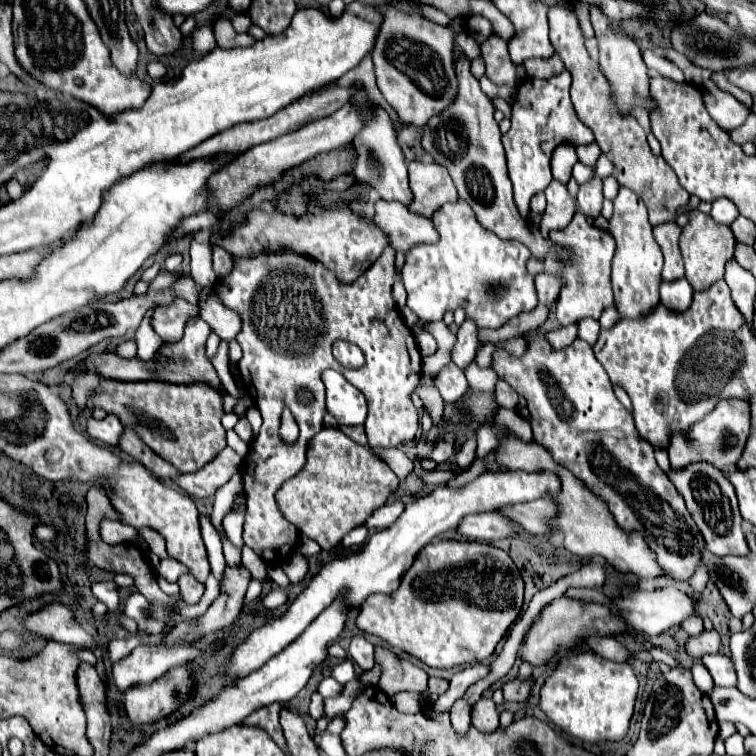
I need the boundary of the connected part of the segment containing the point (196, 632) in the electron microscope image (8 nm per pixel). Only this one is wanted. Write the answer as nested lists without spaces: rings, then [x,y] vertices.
[[[227,566],[223,572],[223,586],[221,586],[221,594],[215,598],[215,602],[209,606],[209,610],[193,620],[187,622],[179,622],[171,634],[167,634],[167,638],[163,642],[183,642],[187,638],[195,640],[199,636],[205,636],[213,630],[225,628],[229,624],[233,624],[233,620],[237,618],[241,606],[243,606],[243,598],[247,592],[247,586],[251,582],[251,574],[245,566]]]

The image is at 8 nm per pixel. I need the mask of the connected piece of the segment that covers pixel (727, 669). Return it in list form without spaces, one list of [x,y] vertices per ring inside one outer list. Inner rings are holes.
[[[705,654],[701,658],[703,666],[709,670],[717,686],[735,686],[735,670],[731,668],[731,658],[725,654]]]

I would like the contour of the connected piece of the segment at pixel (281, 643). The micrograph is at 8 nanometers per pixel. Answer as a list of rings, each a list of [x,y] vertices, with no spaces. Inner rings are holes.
[[[483,472],[473,482],[469,482],[463,488],[447,488],[437,486],[429,496],[417,498],[411,504],[405,506],[405,512],[399,516],[399,520],[385,528],[375,532],[365,548],[357,554],[351,554],[341,560],[333,560],[325,564],[311,580],[309,588],[297,596],[297,600],[289,606],[289,610],[275,620],[269,620],[265,626],[251,632],[251,636],[233,650],[231,662],[225,666],[227,674],[235,678],[245,678],[249,672],[263,666],[271,656],[279,654],[283,648],[287,648],[293,640],[297,640],[305,628],[325,610],[331,606],[331,602],[339,596],[341,588],[349,588],[347,600],[353,606],[361,606],[361,602],[375,592],[393,594],[399,588],[401,578],[413,564],[417,552],[429,544],[437,536],[445,536],[453,532],[459,524],[459,520],[467,514],[477,512],[489,512],[505,504],[517,504],[517,502],[529,502],[537,500],[549,492],[559,490],[559,478],[551,472],[539,472],[539,474],[527,474],[527,472]]]

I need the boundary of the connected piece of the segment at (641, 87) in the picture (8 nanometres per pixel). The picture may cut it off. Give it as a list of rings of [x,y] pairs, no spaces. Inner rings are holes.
[[[591,6],[589,14],[591,14],[595,38],[599,40],[599,64],[615,92],[617,108],[623,112],[629,112],[631,106],[643,106],[645,110],[651,110],[655,104],[649,98],[649,70],[643,64],[639,46],[611,18],[607,18],[599,6]],[[635,96],[639,96],[639,100],[635,100]]]

